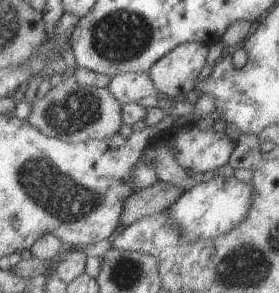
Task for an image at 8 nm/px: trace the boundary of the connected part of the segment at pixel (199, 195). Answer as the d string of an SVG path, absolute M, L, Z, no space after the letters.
M215 175L207 182L197 182L190 190L183 192L177 202L170 207L171 221L179 228L183 237L191 241L197 238L214 238L228 234L246 220L253 203L253 184L251 181L240 181L236 177Z

